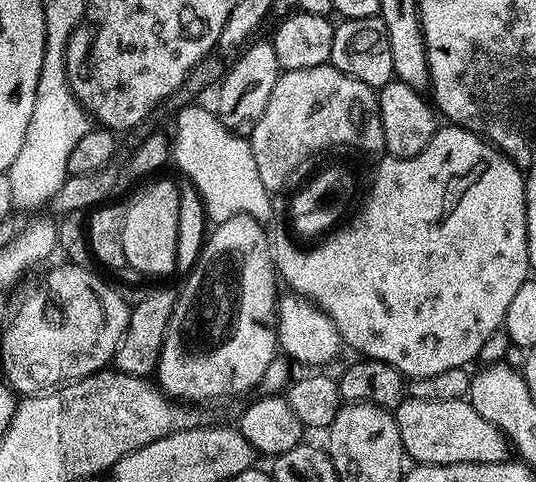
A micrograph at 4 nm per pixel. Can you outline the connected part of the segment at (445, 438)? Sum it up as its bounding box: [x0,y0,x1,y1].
[393,396,512,465]

